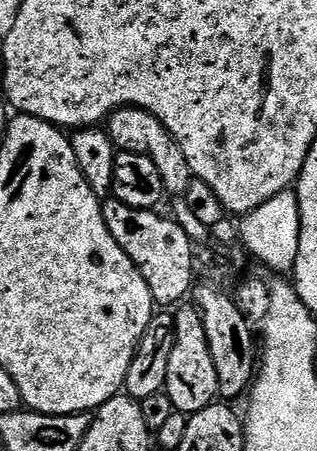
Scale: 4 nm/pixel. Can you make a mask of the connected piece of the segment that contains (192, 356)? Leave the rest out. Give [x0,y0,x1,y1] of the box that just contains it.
[163,307,219,415]

